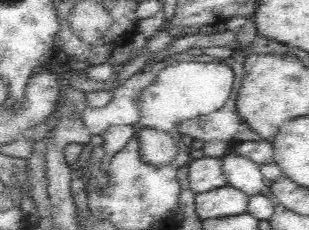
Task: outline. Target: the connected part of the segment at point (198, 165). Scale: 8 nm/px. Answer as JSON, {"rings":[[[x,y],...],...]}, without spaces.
{"rings":[[[204,155],[189,164],[189,188],[195,193],[208,192],[226,184],[226,177],[222,173],[222,157],[210,158]]]}

